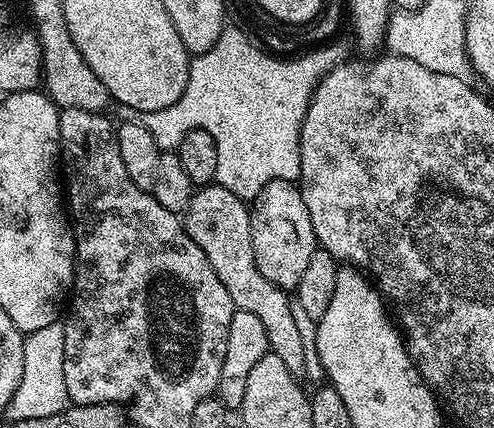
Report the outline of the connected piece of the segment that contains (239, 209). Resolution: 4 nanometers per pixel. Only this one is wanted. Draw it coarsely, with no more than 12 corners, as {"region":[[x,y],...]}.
{"region":[[204,185],[182,212],[186,233],[254,313],[271,354],[297,377],[302,337],[290,295],[254,261],[250,207]]}

